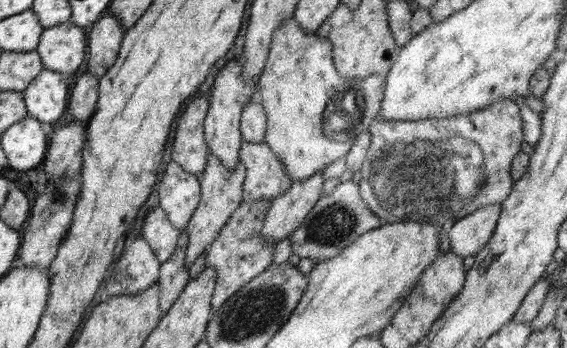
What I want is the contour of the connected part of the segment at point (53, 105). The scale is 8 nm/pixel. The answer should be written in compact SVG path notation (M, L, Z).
M43 68L22 91L29 116L41 123L54 123L66 111L70 90L66 75Z

